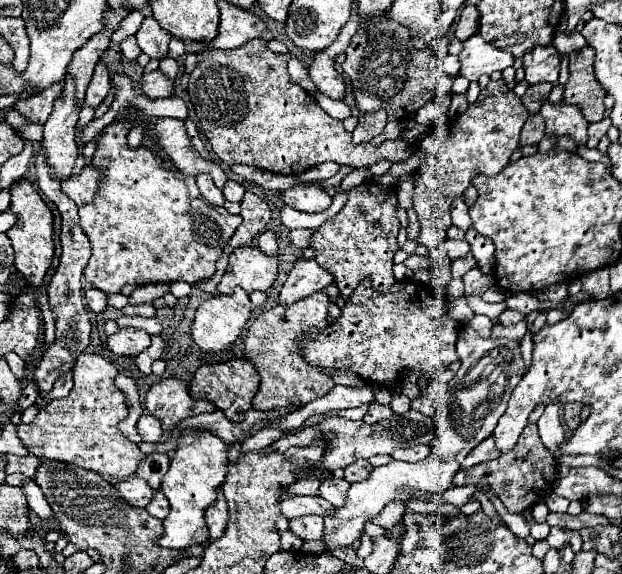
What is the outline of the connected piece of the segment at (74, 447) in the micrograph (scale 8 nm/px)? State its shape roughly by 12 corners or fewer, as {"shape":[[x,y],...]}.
{"shape":[[80,353],[74,389],[20,443],[42,459],[116,479],[144,455],[118,423],[118,371]]}

